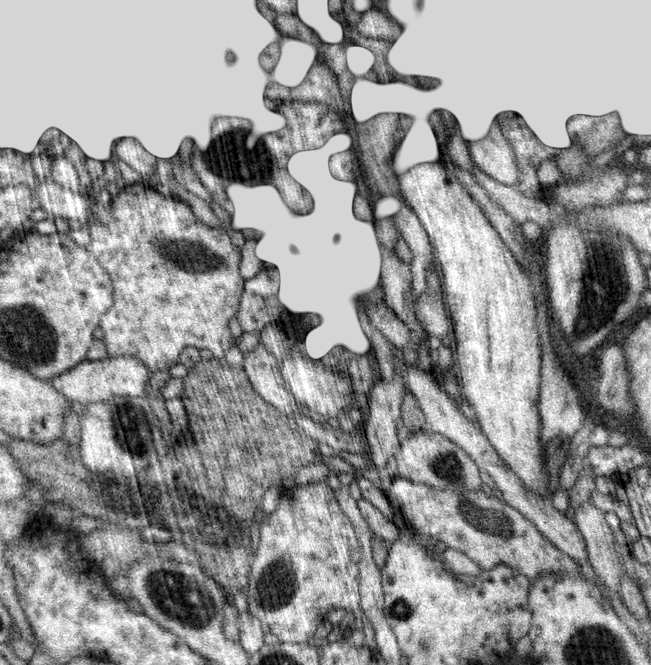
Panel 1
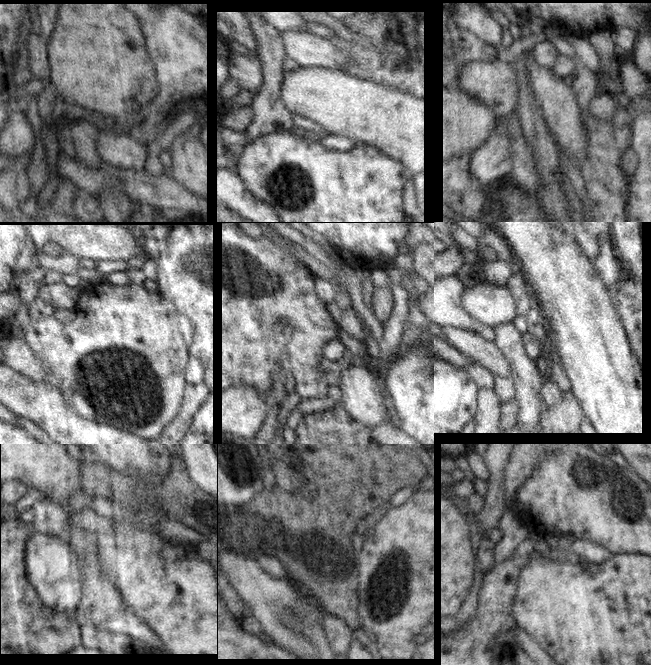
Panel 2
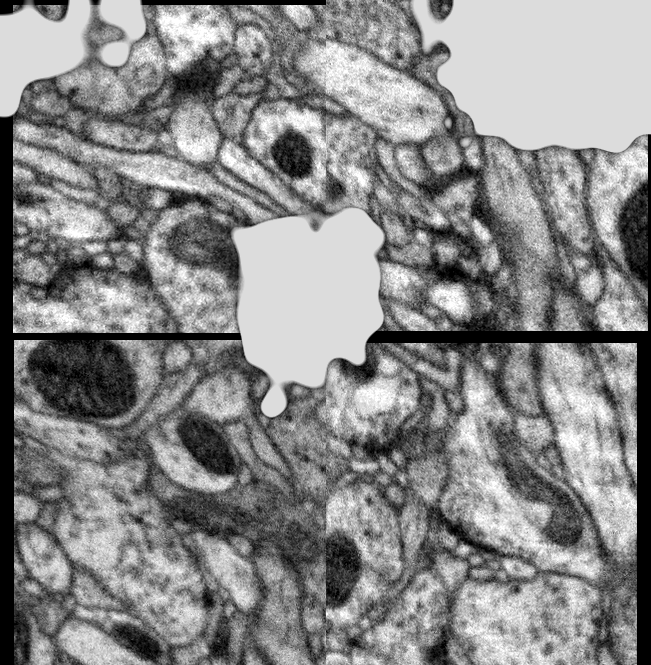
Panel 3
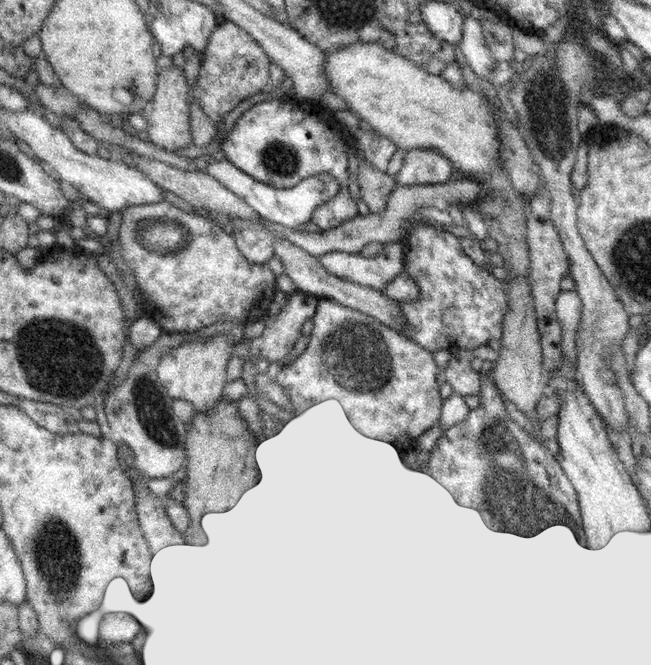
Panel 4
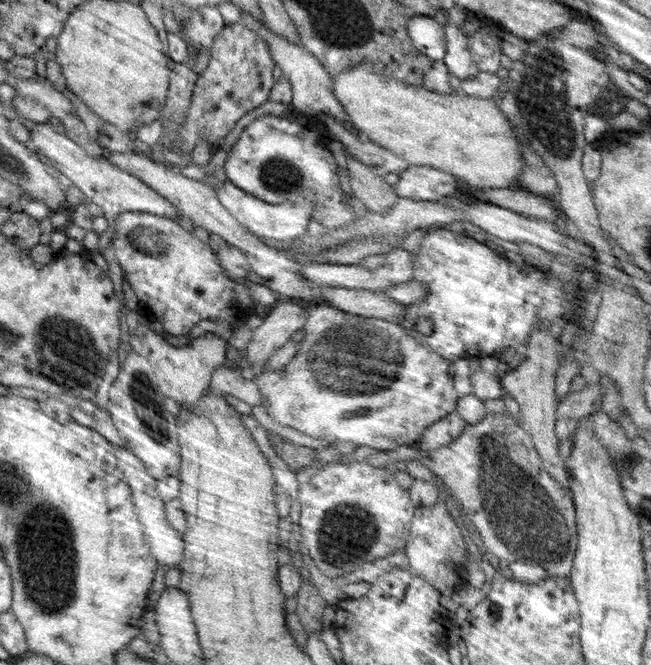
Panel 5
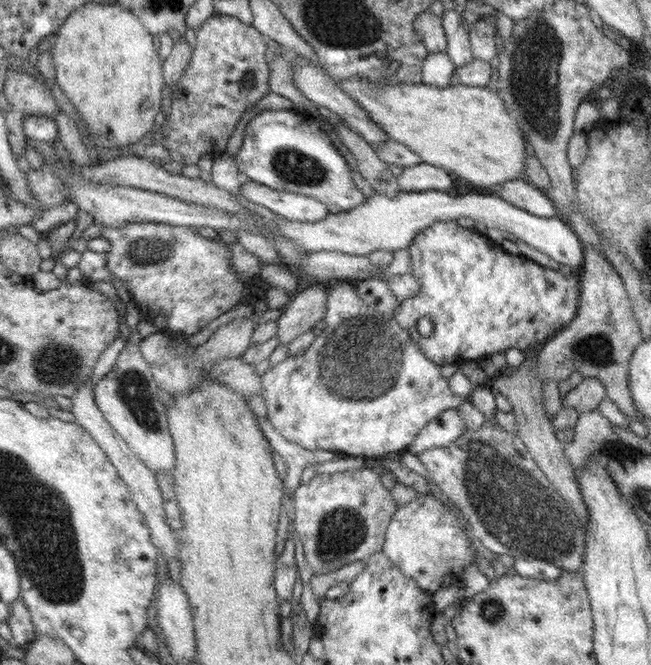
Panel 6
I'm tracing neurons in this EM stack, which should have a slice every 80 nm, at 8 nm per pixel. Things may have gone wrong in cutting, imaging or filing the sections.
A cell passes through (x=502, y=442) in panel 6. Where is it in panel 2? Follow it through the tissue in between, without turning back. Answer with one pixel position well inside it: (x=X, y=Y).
(x=573, y=491)

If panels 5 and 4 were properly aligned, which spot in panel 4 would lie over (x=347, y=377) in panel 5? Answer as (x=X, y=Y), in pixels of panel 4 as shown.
(x=347, y=376)

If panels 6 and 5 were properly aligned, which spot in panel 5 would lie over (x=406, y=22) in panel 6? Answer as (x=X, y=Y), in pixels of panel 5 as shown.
(x=401, y=25)

